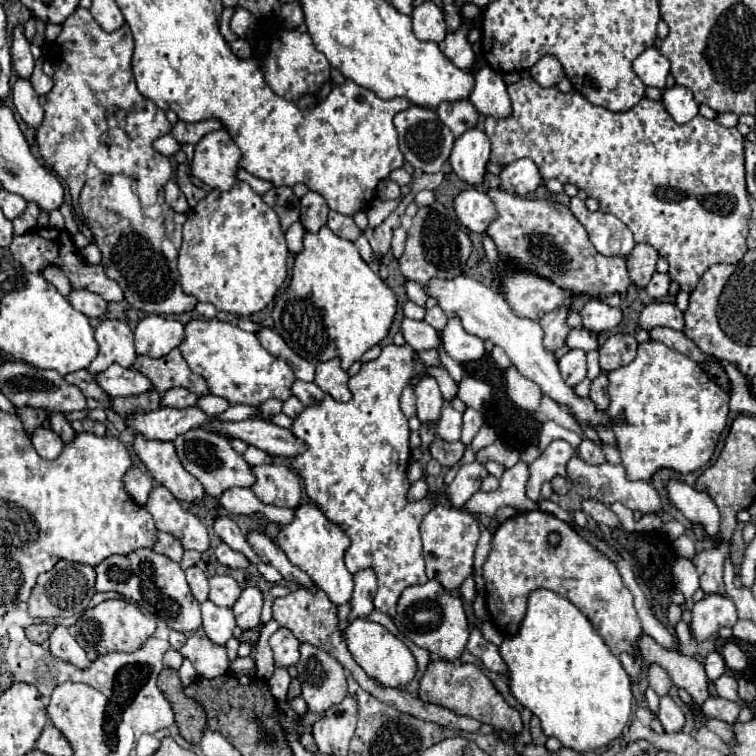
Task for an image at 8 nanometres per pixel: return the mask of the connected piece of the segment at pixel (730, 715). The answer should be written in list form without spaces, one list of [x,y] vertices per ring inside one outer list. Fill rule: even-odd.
[[[710,697],[704,705],[702,705],[702,711],[706,717],[716,717],[720,721],[726,721],[726,723],[734,723],[736,717],[740,715],[740,705],[734,703],[734,701],[728,701],[728,699],[722,699],[722,697]]]

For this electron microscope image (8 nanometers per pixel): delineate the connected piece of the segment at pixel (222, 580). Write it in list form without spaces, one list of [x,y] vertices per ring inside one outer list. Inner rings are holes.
[[[214,575],[210,577],[210,601],[220,605],[220,607],[232,607],[242,589],[230,575]]]

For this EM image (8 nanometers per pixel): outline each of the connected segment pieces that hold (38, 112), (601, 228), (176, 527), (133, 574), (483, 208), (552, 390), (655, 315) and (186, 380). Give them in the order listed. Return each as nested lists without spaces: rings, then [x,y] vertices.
[[[18,79],[12,87],[12,97],[14,97],[14,107],[20,113],[20,117],[24,119],[24,123],[30,129],[38,131],[42,125],[42,119],[44,119],[44,111],[42,111],[40,99],[38,99],[36,91],[32,89],[30,81]]]
[[[580,197],[570,199],[570,211],[584,225],[598,253],[606,257],[610,255],[626,257],[634,249],[636,243],[632,239],[632,231],[618,217],[604,211],[590,213]]]
[[[154,487],[144,507],[154,517],[154,523],[160,531],[180,537],[184,549],[196,549],[204,553],[210,547],[208,531],[202,521],[182,509],[180,501],[176,501],[176,497],[166,487]]]
[[[138,549],[130,555],[112,555],[96,565],[96,591],[116,591],[162,619],[170,629],[194,633],[202,625],[200,603],[190,595],[184,571],[178,563],[150,549]]]
[[[466,189],[454,199],[458,221],[472,233],[484,233],[494,221],[494,203],[480,189]]]
[[[458,275],[454,279],[430,279],[424,285],[424,291],[428,297],[438,301],[438,307],[446,313],[448,319],[458,317],[462,321],[462,327],[466,333],[480,337],[482,341],[492,341],[494,345],[502,347],[506,351],[506,355],[510,357],[510,361],[514,363],[514,367],[528,379],[532,379],[536,385],[542,387],[544,395],[552,397],[554,401],[572,407],[576,419],[584,425],[608,425],[610,423],[610,415],[602,413],[594,407],[594,403],[590,399],[580,399],[574,395],[574,389],[568,387],[564,383],[564,379],[560,377],[558,371],[558,363],[554,359],[552,353],[548,353],[542,345],[544,339],[544,331],[540,327],[538,321],[526,319],[526,317],[518,317],[514,315],[514,311],[508,307],[508,303],[500,297],[500,293],[492,287],[482,285],[480,281],[476,281],[474,277],[468,275]]]
[[[652,301],[650,305],[644,307],[638,319],[640,327],[650,331],[652,327],[670,327],[676,331],[684,329],[684,317],[682,311],[674,303],[664,303],[664,301]]]
[[[178,349],[170,351],[168,355],[160,357],[160,359],[138,355],[134,369],[140,371],[142,375],[146,375],[158,393],[164,393],[172,387],[184,387],[184,389],[196,393],[198,397],[210,395],[206,379],[202,379],[200,375],[194,375],[190,371],[190,367],[186,365],[186,361]]]

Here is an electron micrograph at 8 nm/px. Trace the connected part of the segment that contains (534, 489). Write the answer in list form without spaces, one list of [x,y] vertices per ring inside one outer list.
[[[558,439],[558,441],[552,441],[546,451],[530,465],[530,483],[526,485],[526,495],[538,503],[538,509],[546,511],[546,513],[552,513],[564,521],[570,519],[570,515],[566,511],[562,511],[556,503],[548,501],[542,497],[540,493],[540,487],[544,481],[550,481],[552,477],[556,475],[568,475],[568,461],[572,459],[574,455],[574,449],[570,447],[570,443]]]

